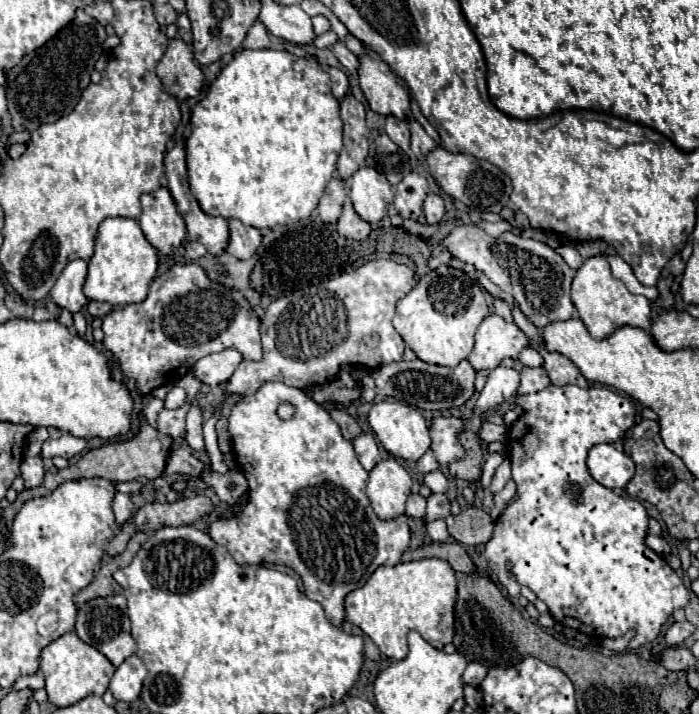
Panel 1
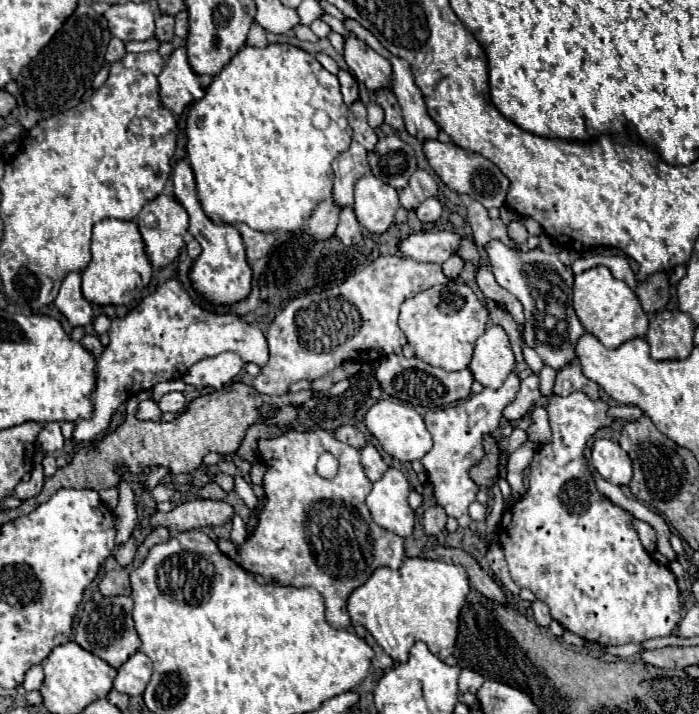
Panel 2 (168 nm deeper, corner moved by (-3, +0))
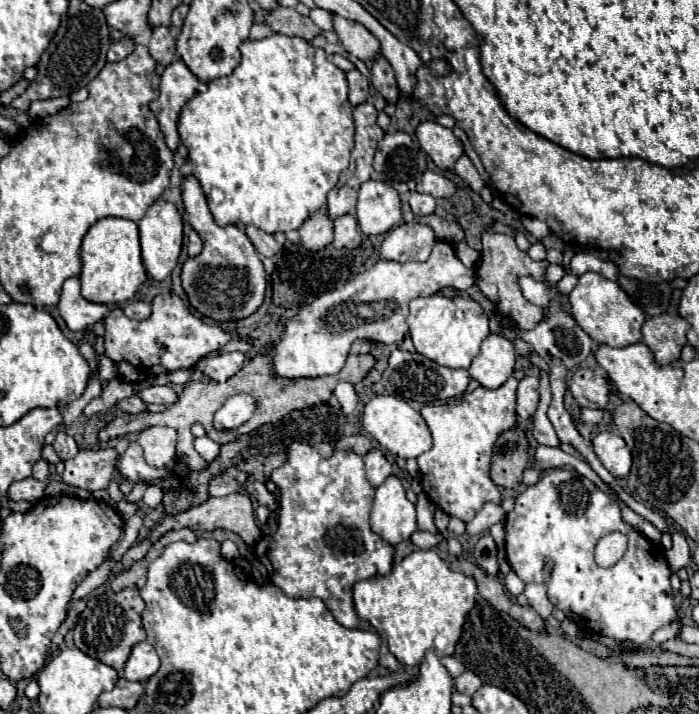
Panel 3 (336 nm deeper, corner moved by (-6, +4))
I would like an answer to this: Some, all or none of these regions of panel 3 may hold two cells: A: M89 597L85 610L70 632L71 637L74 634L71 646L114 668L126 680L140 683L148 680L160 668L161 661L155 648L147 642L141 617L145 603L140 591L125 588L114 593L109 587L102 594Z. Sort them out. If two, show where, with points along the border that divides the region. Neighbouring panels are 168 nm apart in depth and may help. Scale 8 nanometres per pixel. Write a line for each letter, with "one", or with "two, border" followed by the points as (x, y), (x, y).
A: two, border (146, 641), (138, 641), (131, 648), (123, 667), (122, 675)

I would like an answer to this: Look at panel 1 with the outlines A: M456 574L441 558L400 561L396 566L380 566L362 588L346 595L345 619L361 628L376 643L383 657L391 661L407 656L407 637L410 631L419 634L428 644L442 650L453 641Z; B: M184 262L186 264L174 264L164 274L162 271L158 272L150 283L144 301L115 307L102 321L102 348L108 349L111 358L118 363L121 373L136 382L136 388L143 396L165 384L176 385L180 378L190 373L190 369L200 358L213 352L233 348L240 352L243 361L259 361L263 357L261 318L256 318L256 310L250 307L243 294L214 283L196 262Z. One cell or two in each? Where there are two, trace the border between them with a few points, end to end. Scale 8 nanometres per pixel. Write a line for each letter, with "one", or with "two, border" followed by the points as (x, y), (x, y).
A: one
B: one

